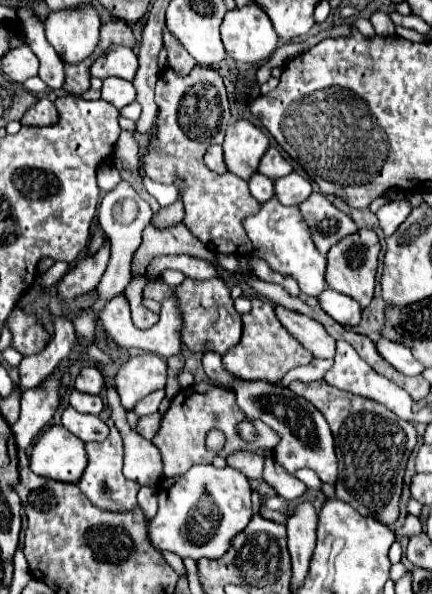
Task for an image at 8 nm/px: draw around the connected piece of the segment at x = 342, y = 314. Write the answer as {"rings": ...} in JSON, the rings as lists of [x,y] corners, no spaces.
{"rings":[[[325,289],[317,299],[321,309],[343,327],[355,327],[361,321],[361,305],[355,299],[333,289]]]}

